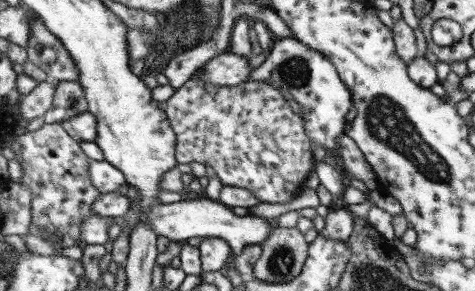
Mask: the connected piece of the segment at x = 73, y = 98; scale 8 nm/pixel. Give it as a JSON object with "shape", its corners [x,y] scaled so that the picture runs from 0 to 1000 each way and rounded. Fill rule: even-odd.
{"shape":[[[126,278],[118,302],[112,368],[95,395],[95,423],[131,423],[175,385],[187,385],[179,306],[166,278]]]}

